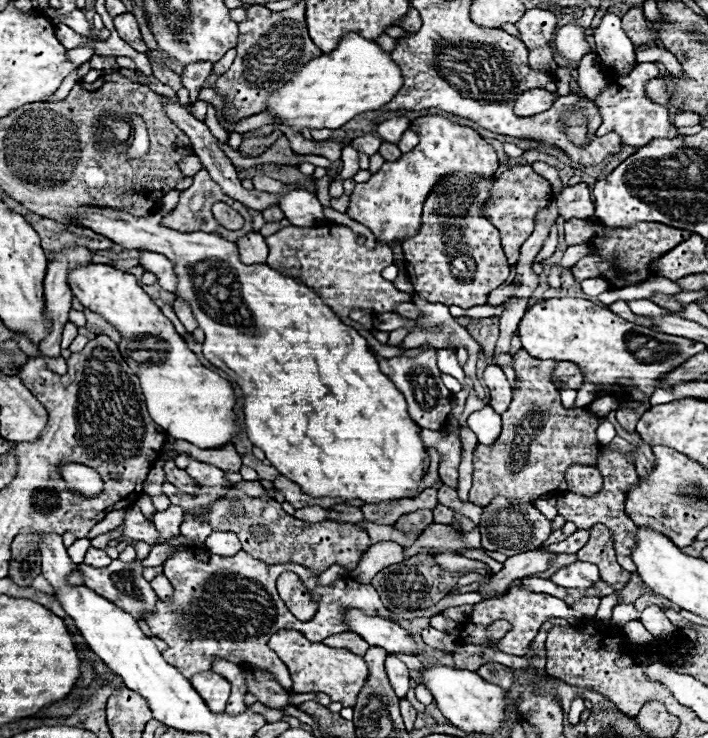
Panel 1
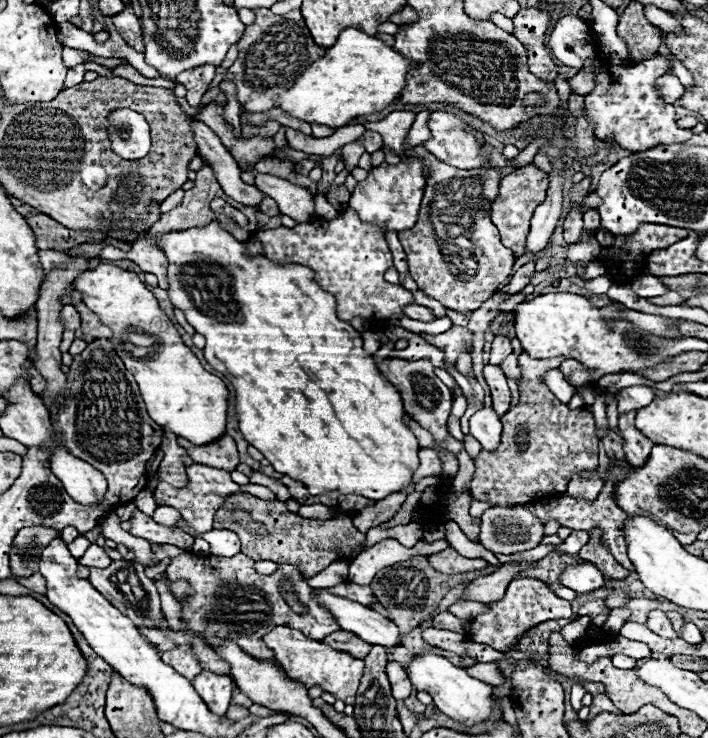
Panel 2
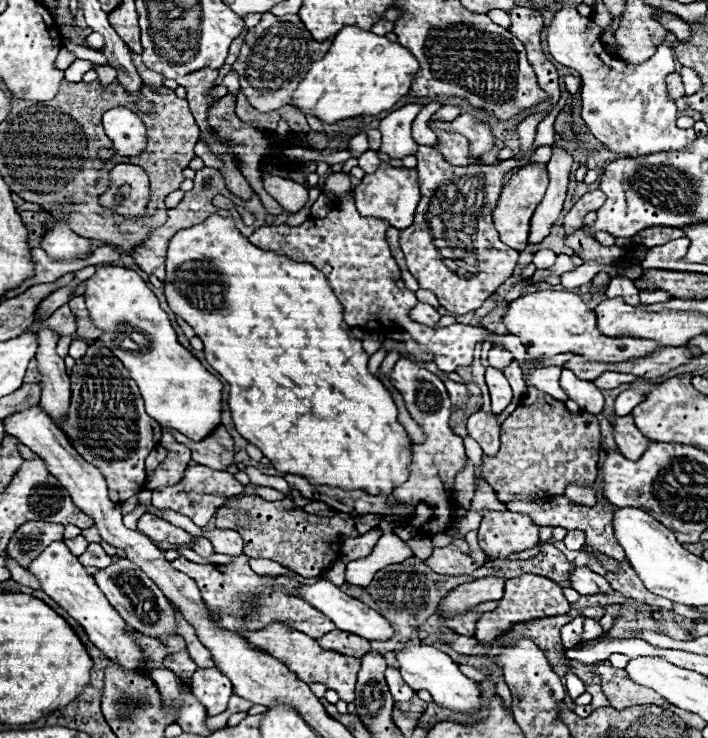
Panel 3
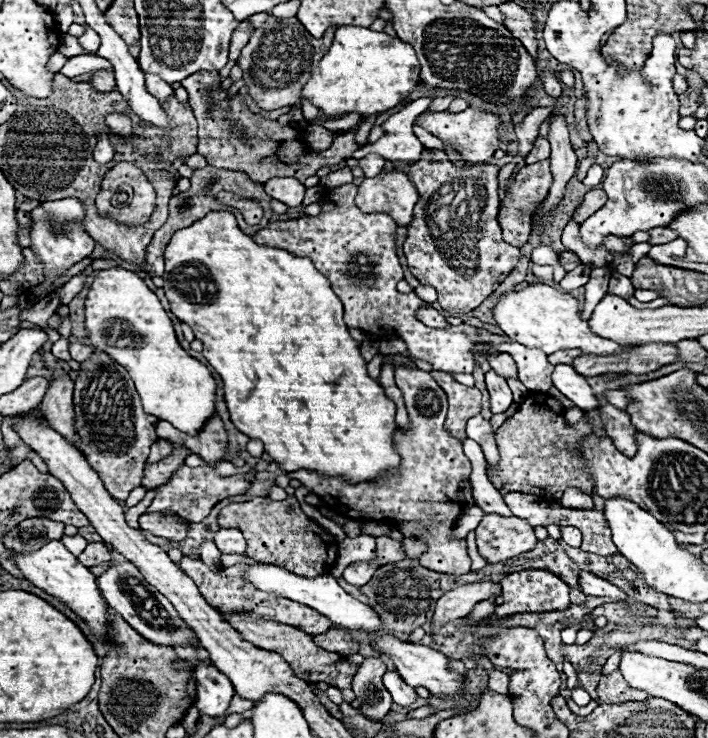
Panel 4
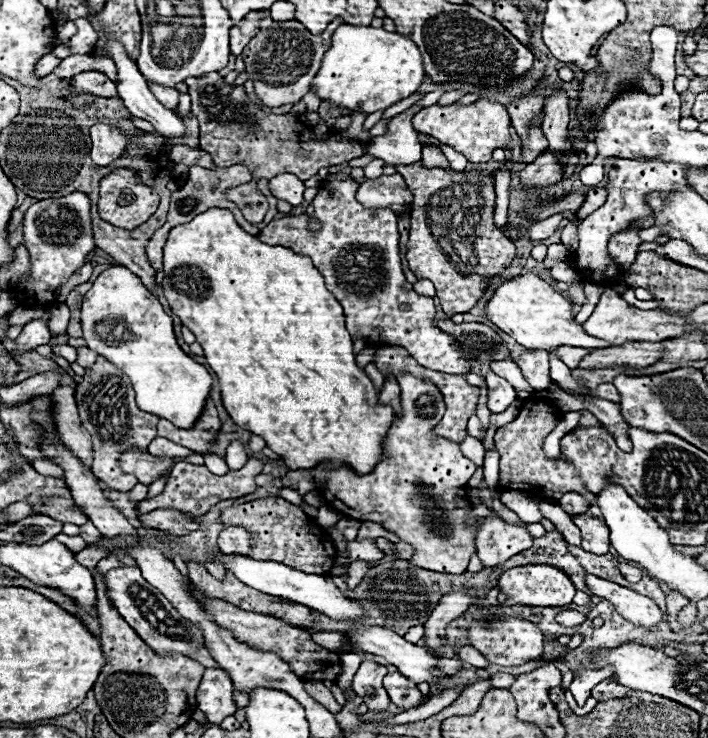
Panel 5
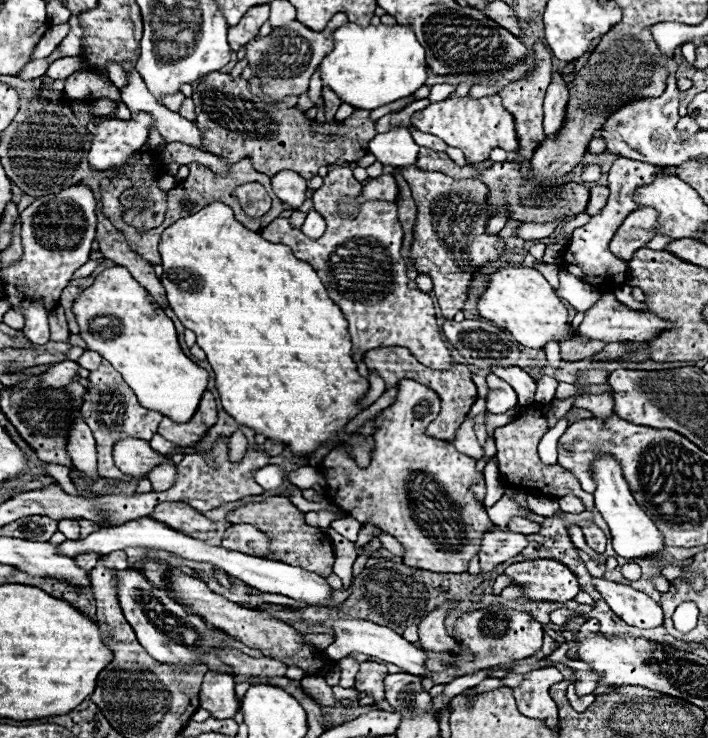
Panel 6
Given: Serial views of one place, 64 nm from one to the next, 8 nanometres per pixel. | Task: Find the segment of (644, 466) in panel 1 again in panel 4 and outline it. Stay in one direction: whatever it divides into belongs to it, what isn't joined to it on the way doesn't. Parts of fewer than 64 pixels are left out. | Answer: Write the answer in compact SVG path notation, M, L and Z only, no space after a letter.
M612 404L600 406L598 410L600 410L602 422L606 424L606 432L612 438L614 446L622 454L632 456L638 450L638 446L636 446L636 428L632 426L628 414L622 412L622 410L618 410L618 408L614 408Z

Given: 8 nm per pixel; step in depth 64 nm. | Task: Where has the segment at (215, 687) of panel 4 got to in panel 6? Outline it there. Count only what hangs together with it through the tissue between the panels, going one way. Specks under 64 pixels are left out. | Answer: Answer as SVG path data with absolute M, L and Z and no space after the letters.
M208 670L200 688L200 708L210 712L210 718L234 718L240 710L240 700L234 694L234 678L230 674Z

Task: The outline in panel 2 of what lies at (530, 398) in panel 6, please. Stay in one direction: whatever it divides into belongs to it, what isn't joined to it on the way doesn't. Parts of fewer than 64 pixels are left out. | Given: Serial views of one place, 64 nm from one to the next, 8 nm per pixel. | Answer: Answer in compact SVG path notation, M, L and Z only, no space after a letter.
M512 310L502 322L502 330L496 334L496 340L492 342L492 352L490 352L490 364L500 364L504 360L504 356L512 354L512 344L510 344L510 330L512 330L512 318L514 318L516 310Z

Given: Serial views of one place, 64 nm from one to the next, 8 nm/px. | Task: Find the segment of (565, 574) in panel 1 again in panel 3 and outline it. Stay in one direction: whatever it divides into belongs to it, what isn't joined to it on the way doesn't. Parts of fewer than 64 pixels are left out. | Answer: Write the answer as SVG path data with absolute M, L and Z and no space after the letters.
M582 566L582 568L574 568L572 574L570 574L570 588L574 588L576 592L580 592L582 596L588 596L588 594L610 594L612 588L610 584L606 582L606 578L602 578L600 574L592 572L590 568Z

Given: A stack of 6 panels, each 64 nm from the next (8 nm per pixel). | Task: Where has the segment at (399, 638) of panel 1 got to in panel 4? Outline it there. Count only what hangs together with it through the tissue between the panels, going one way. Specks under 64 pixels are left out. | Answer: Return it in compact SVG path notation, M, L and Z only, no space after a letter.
M250 566L248 572L246 572L246 578L248 582L252 582L258 590L262 592L268 592L268 594L280 594L280 596L286 596L290 600L296 600L296 602L302 602L314 610L318 610L320 614L324 614L326 618L332 620L334 626L340 626L340 628L348 628L348 630L362 630L362 632L368 632L368 634L376 634L380 630L384 630L378 614L358 602L356 598L352 598L350 594L346 594L334 576L316 576L316 578L304 578L304 576L296 576L284 568L278 568L278 566Z

